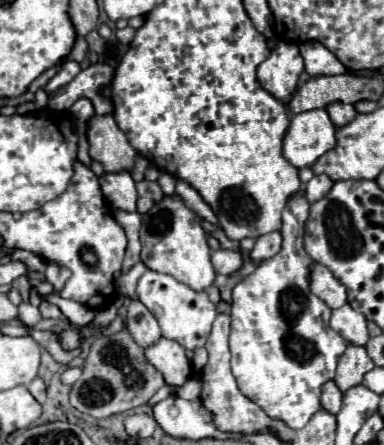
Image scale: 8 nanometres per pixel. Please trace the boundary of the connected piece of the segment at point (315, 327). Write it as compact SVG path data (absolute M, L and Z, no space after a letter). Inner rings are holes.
M304 191L294 193L286 209L282 211L282 251L262 261L252 275L242 279L233 289L231 303L230 351L232 351L232 373L238 389L264 409L266 415L284 421L292 429L302 429L308 419L320 409L320 387L334 379L334 371L340 355L346 349L346 341L330 329L330 307L310 291L310 267L314 261L304 249L304 223L308 219L310 203Z

